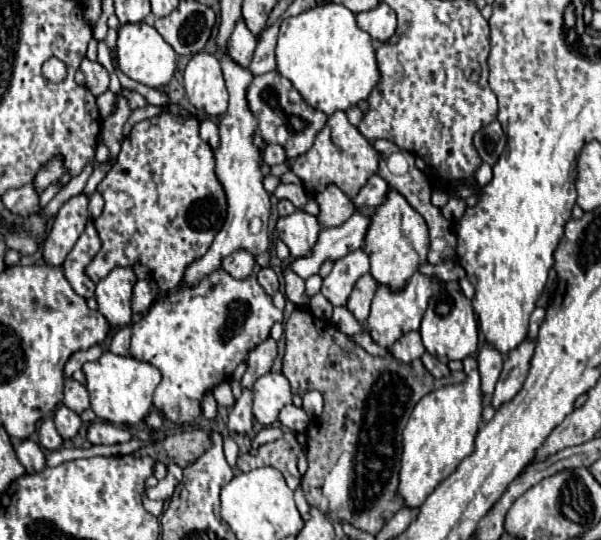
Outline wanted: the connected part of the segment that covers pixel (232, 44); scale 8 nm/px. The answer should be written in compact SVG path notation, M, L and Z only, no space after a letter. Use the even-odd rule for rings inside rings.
M243 19L237 21L237 27L233 29L227 47L229 47L229 55L233 57L233 61L237 61L241 67L249 67L255 47L257 47L257 37L245 27Z

